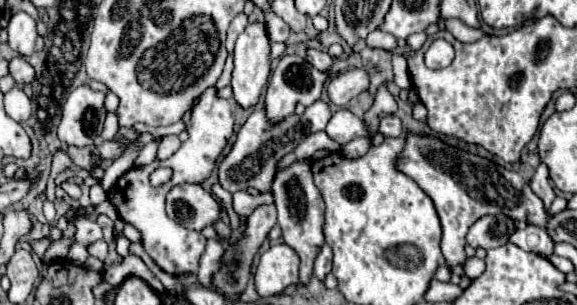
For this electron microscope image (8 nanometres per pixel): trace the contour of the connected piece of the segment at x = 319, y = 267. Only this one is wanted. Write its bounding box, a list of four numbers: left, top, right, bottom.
[313,244,333,280]

